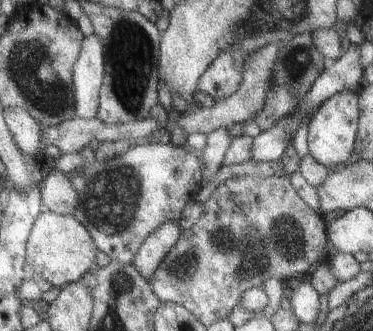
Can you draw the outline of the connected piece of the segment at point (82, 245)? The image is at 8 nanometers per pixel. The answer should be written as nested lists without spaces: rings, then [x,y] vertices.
[[[47,211],[43,212],[38,218],[34,226],[34,231],[30,236],[27,245],[27,267],[30,267],[38,276],[42,276],[42,279],[52,283],[53,287],[63,288],[66,284],[82,280],[88,274],[88,270],[94,272],[100,268],[95,264],[96,256],[100,252],[94,243],[90,230],[80,220],[77,220],[74,215],[64,215],[55,211]]]

